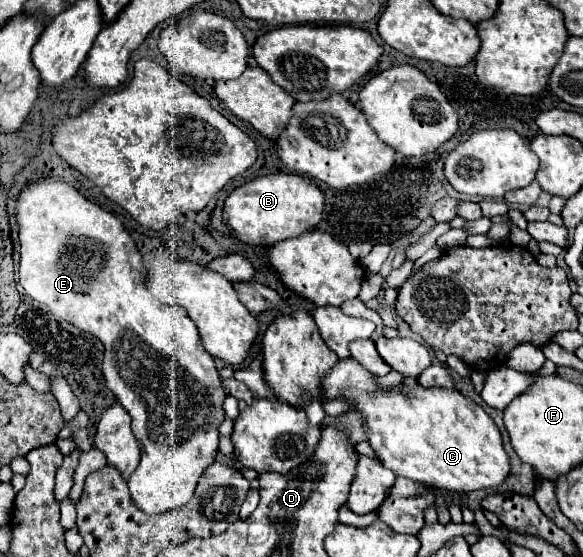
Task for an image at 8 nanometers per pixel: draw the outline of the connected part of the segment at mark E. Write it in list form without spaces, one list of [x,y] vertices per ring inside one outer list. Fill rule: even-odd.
[[[57,178],[29,184],[17,200],[17,222],[21,228],[19,284],[25,294],[105,344],[105,384],[133,418],[133,434],[141,448],[141,462],[127,480],[133,504],[145,514],[163,514],[185,506],[193,498],[201,472],[215,462],[217,428],[225,420],[225,390],[213,358],[199,344],[201,338],[193,320],[187,318],[183,308],[153,300],[145,286],[147,270],[141,254],[121,220],[85,200],[73,186]]]

